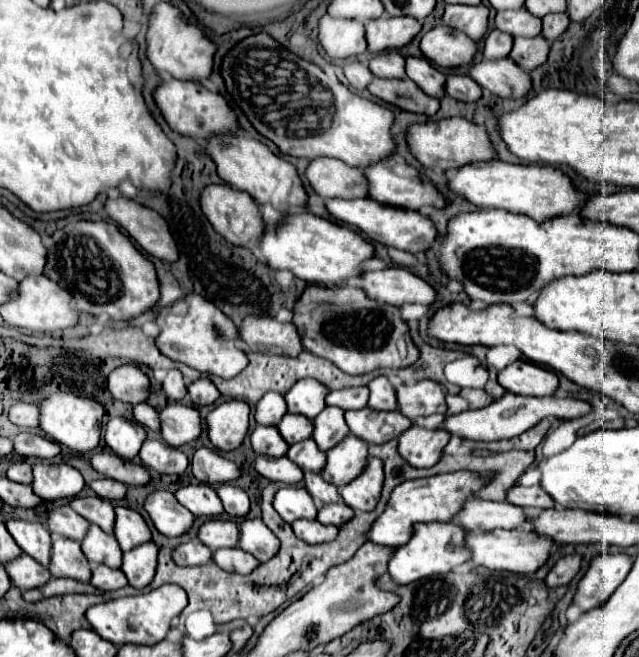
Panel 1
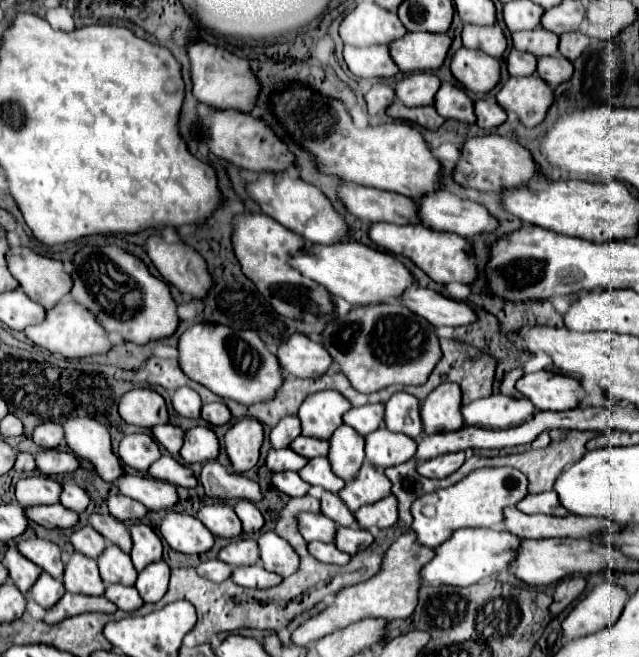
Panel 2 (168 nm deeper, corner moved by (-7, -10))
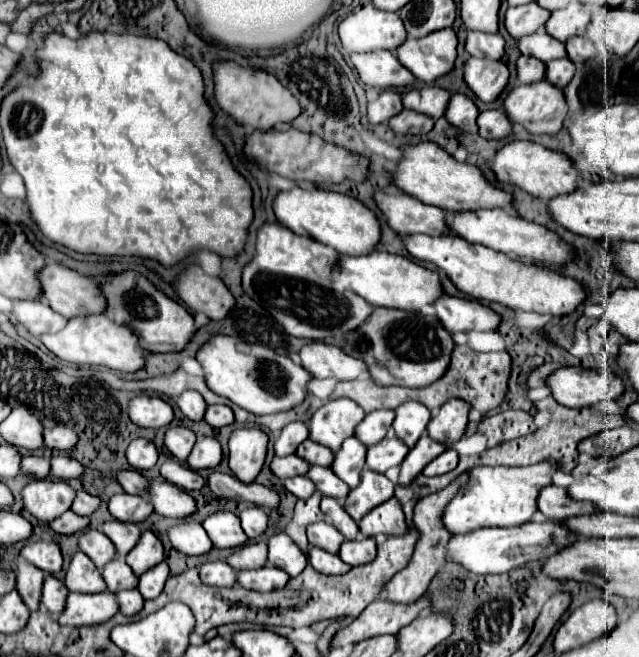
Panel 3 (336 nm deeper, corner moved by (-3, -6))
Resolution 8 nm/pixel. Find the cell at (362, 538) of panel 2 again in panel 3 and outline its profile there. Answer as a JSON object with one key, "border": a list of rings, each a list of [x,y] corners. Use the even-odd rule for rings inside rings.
{"border":[[[360,538],[352,542],[344,542],[340,548],[340,560],[344,560],[350,566],[368,564],[376,558],[376,542],[374,538]]]}

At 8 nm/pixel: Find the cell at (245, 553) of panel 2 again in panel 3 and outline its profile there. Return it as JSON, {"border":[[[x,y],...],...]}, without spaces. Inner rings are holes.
{"border":[[[266,540],[260,542],[248,542],[246,546],[238,548],[230,558],[228,564],[240,572],[240,570],[252,570],[252,568],[264,568],[268,558],[268,546]]]}

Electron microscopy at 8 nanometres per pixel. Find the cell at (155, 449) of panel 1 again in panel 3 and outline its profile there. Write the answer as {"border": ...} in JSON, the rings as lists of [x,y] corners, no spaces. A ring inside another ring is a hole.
{"border":[[[166,460],[160,468],[160,474],[166,482],[170,482],[170,484],[186,490],[186,492],[200,490],[204,486],[204,478],[196,470],[188,468],[186,464],[182,464],[178,460]]]}

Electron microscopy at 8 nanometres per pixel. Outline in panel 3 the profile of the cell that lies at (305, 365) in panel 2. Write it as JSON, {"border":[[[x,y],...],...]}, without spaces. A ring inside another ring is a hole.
{"border":[[[324,342],[308,344],[300,350],[302,366],[314,378],[336,378],[336,380],[356,380],[360,374],[368,374],[368,366],[362,360],[344,354],[338,346],[328,346]]]}

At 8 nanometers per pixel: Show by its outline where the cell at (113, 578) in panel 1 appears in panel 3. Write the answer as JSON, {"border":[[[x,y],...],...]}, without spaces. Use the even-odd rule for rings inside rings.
{"border":[[[124,590],[124,592],[118,592],[116,594],[118,598],[118,604],[120,604],[120,612],[124,616],[134,616],[142,610],[142,604],[144,604],[144,598],[140,596],[138,590]]]}

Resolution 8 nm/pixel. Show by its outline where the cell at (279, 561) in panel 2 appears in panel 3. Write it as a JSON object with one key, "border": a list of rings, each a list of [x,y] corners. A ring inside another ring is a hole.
{"border":[[[280,532],[268,540],[268,564],[288,572],[294,578],[306,568],[308,560],[296,542],[292,542],[288,534]]]}

